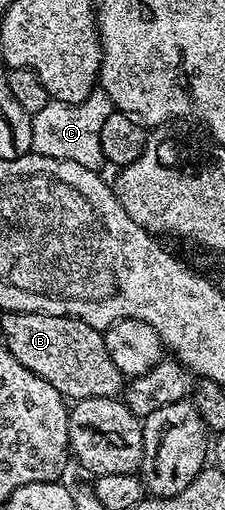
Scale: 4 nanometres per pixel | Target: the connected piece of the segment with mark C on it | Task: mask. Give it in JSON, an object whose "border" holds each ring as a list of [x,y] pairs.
{"border":[[[102,90],[92,91],[86,99],[77,104],[49,99],[48,104],[42,106],[42,110],[31,113],[32,152],[38,156],[69,160],[87,168],[99,169],[105,163],[99,135],[102,134],[105,117],[113,112],[110,98]]]}

